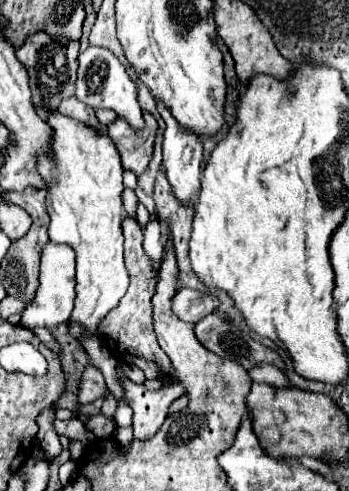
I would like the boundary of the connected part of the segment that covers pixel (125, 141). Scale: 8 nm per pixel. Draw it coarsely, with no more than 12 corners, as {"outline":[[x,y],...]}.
{"outline":[[143,113],[137,133],[121,119],[107,133],[123,169],[137,177],[153,159],[157,121]]}

